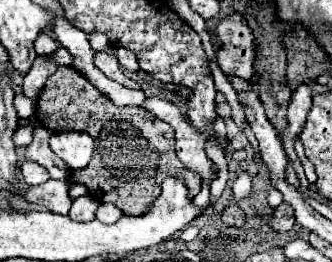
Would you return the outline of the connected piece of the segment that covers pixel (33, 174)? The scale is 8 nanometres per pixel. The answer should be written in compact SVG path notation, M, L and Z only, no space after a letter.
M25 161L21 167L21 175L23 175L23 181L27 185L41 185L45 181L49 181L49 173L45 167L33 163L33 161Z

